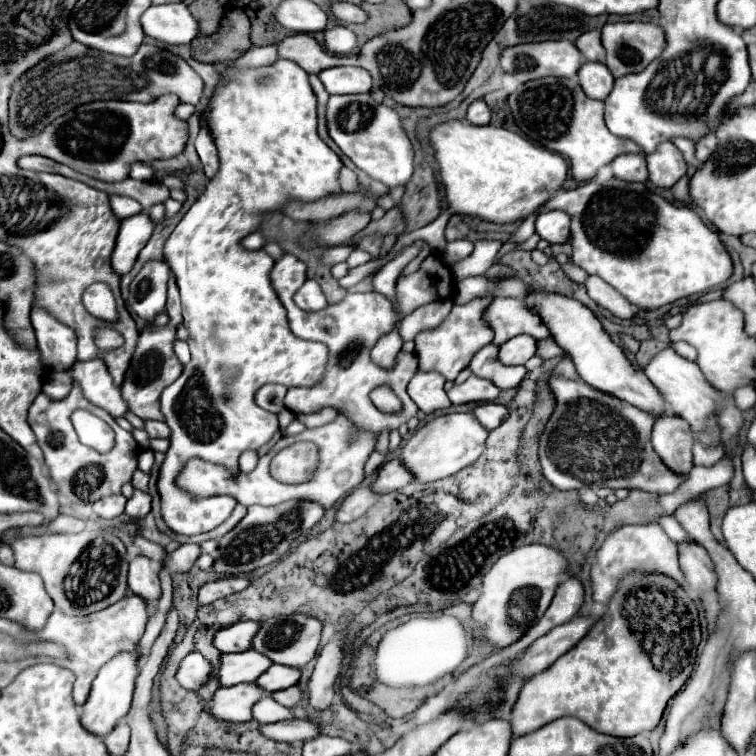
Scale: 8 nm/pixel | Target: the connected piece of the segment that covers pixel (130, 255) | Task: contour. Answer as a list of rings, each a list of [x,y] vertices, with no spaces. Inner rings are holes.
[[[144,212],[120,222],[116,248],[114,248],[112,260],[110,260],[112,270],[118,276],[124,276],[132,270],[132,266],[136,262],[136,256],[146,246],[146,242],[150,240],[152,230],[154,230],[154,224]]]

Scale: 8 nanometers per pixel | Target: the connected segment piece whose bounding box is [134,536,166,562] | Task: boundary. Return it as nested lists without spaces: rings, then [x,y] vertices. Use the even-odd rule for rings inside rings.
[[[134,536],[134,544],[138,546],[138,550],[140,550],[144,556],[148,556],[148,558],[152,558],[152,560],[156,560],[156,562],[164,562],[164,560],[166,560],[166,552],[162,552],[162,548],[150,544],[146,538]]]

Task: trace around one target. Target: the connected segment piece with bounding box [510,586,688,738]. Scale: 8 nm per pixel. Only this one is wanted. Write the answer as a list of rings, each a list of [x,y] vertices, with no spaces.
[[[620,586],[608,612],[594,624],[594,628],[550,668],[532,676],[522,686],[522,696],[518,696],[510,722],[514,736],[530,734],[564,716],[580,718],[596,732],[620,738],[650,732],[660,724],[668,700],[682,688],[688,676],[670,676],[668,672],[654,668],[650,656],[626,624],[622,614],[624,600],[626,588]]]

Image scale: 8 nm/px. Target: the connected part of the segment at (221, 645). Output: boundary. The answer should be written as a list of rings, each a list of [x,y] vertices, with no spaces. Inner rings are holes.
[[[246,620],[246,622],[238,622],[232,624],[230,628],[222,628],[216,636],[214,636],[214,646],[218,650],[226,652],[246,652],[248,648],[252,648],[252,640],[258,634],[260,624]]]

